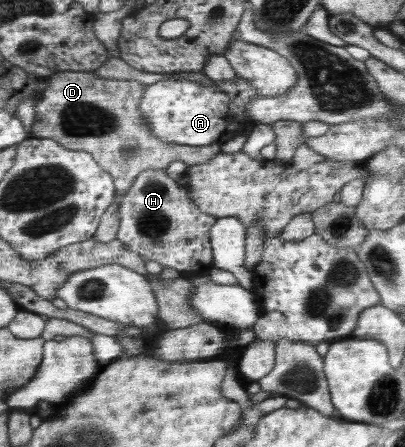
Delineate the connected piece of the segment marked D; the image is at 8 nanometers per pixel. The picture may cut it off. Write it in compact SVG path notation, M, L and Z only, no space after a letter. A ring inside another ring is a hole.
M109 57L102 66L99 66L93 72L62 71L61 73L53 74L47 78L47 87L40 94L39 100L35 105L35 119L31 127L32 136L54 139L60 146L66 147L68 150L88 152L102 168L112 175L116 197L114 197L112 204L103 212L99 227L93 234L93 237L98 242L112 242L112 240L117 238L121 221L117 198L123 195L130 188L130 185L133 185L132 181L136 178L137 174L146 169L165 169L170 162L176 162L176 160L185 162L190 166L202 164L203 162L208 162L221 152L221 145L218 144L208 146L179 145L159 141L159 138L153 135L147 120L143 117L142 111L139 111L139 104L144 96L145 88L162 80L164 76L166 76L166 73L154 74L154 72L142 72L142 70L132 68L130 64L126 64L120 58Z

